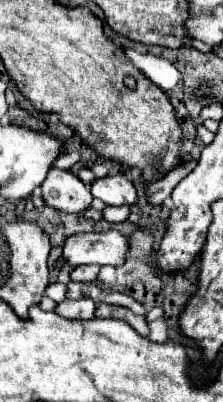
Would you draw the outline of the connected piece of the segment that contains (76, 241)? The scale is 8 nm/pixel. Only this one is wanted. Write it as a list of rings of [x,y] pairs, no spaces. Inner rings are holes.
[[[117,230],[107,232],[87,232],[67,236],[63,242],[63,258],[71,266],[81,264],[111,264],[121,266],[129,244]]]

